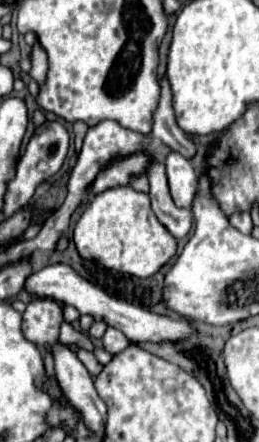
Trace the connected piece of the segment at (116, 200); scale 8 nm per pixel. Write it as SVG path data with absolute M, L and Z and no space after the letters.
M129 185L111 187L97 193L79 217L73 241L83 259L97 261L105 269L147 279L155 275L177 253L177 239L159 223L149 205L149 195Z

